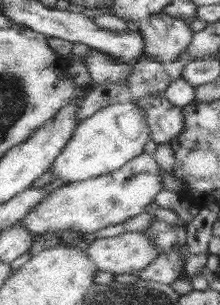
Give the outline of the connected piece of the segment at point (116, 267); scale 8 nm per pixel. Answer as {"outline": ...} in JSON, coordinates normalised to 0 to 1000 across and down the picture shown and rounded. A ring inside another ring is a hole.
{"outline":[[[595,757],[464,784],[423,784],[386,816],[468,892],[605,898],[714,856],[732,823],[659,757]]]}

